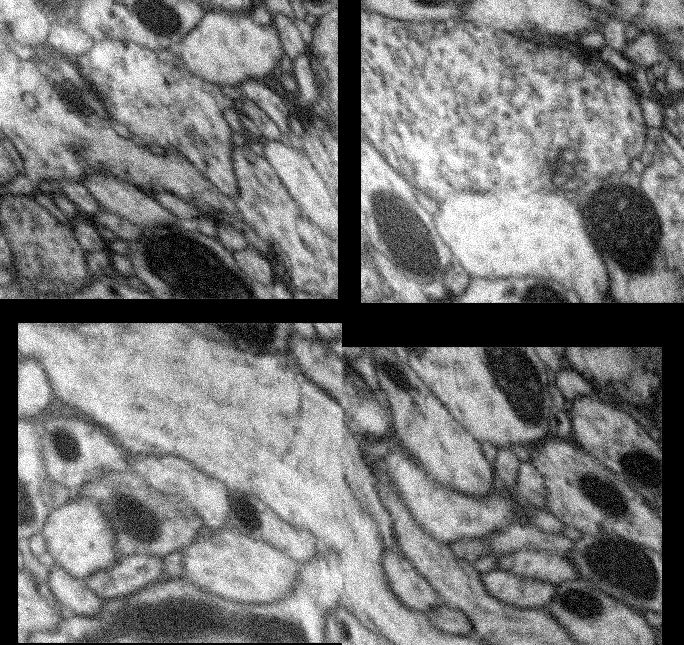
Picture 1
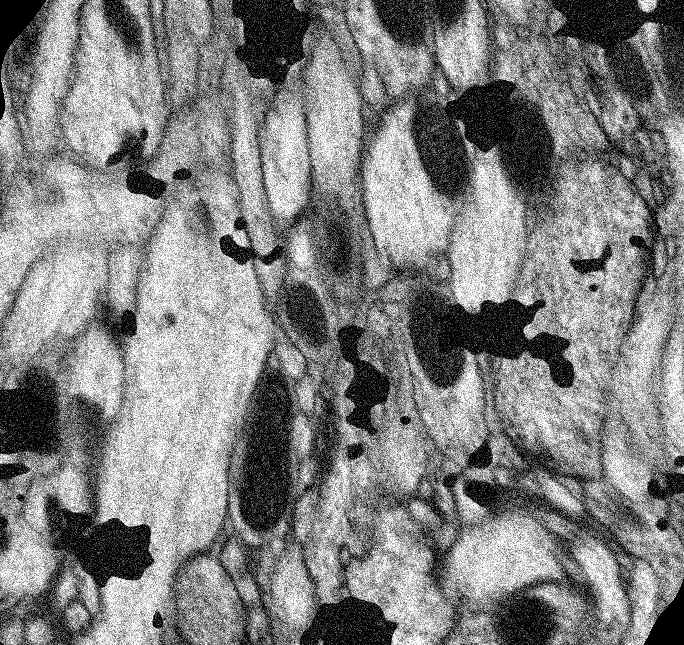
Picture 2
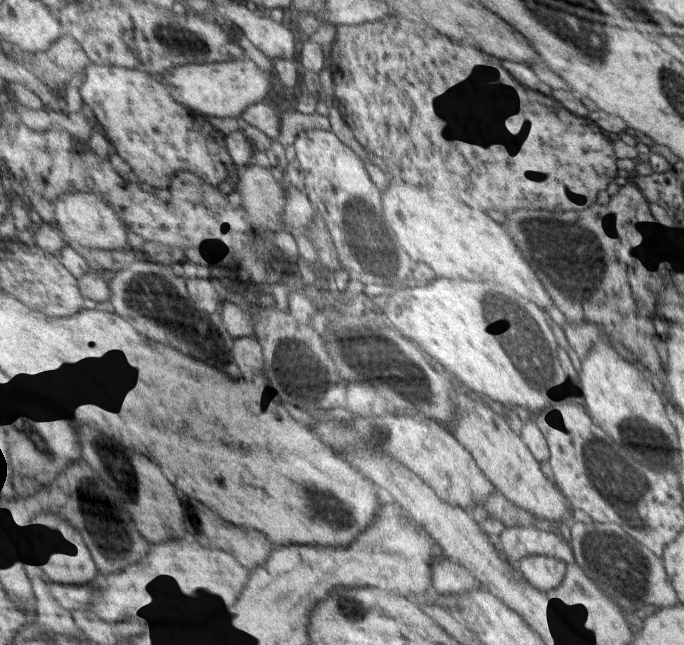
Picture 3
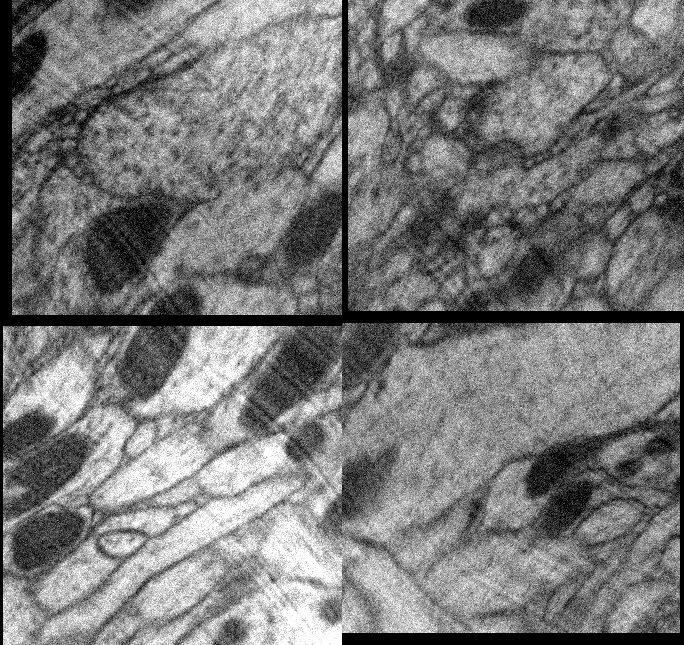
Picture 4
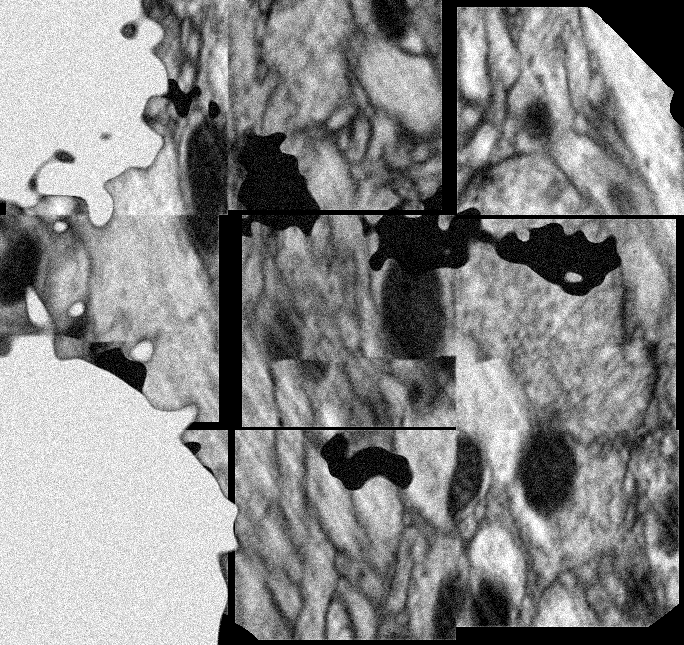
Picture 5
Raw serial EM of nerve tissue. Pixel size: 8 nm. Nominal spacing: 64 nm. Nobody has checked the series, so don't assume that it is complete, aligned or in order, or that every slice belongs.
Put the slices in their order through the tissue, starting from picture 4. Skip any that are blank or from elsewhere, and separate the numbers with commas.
4, 3, 2, 5, 1

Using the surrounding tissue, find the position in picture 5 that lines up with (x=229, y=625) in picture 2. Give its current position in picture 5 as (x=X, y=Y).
(x=167, y=44)

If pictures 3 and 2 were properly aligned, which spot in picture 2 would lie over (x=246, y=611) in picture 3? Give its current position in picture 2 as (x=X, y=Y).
(x=72, y=236)

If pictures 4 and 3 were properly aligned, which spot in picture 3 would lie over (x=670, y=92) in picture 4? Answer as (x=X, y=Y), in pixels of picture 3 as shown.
(x=17, y=103)

